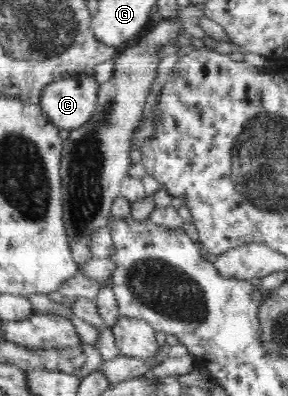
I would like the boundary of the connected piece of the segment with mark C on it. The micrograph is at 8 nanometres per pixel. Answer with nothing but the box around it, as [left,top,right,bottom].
[37,76,100,130]

